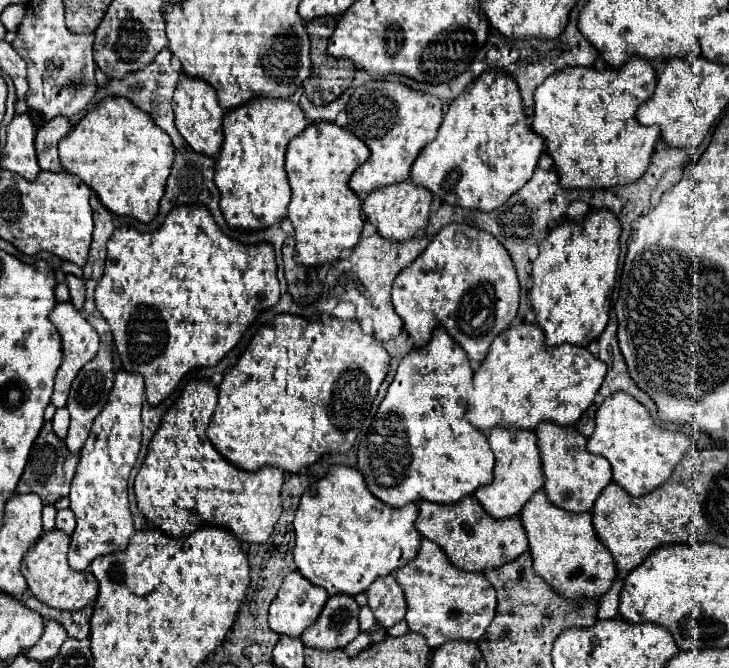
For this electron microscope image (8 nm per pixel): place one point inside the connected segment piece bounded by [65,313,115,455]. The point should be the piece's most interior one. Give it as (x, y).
(89, 392)

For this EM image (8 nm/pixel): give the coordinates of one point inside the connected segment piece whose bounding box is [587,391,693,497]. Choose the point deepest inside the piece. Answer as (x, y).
(642, 455)

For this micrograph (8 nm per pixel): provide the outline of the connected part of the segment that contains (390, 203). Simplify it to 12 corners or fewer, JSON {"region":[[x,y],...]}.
{"region":[[413,181],[371,191],[363,213],[385,239],[427,227],[433,195]]}

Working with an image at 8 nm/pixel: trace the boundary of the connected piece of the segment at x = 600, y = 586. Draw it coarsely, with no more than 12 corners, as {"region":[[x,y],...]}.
{"region":[[539,489],[521,511],[537,575],[599,599],[617,567],[591,511]]}

